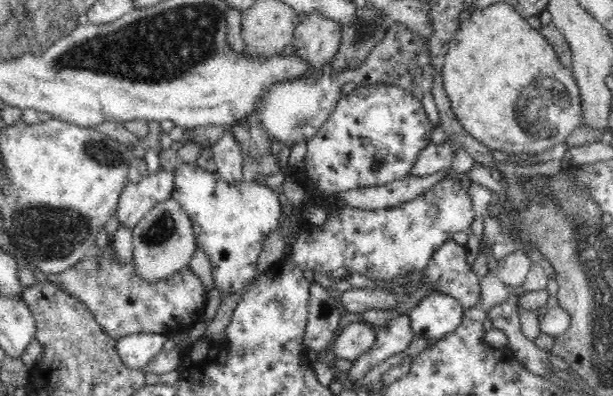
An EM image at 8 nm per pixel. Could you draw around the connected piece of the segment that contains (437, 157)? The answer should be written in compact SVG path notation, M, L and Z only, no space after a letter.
M447 139L443 143L429 142L417 157L411 175L426 176L433 175L441 169L448 169L455 159L455 148L453 144L449 144Z

